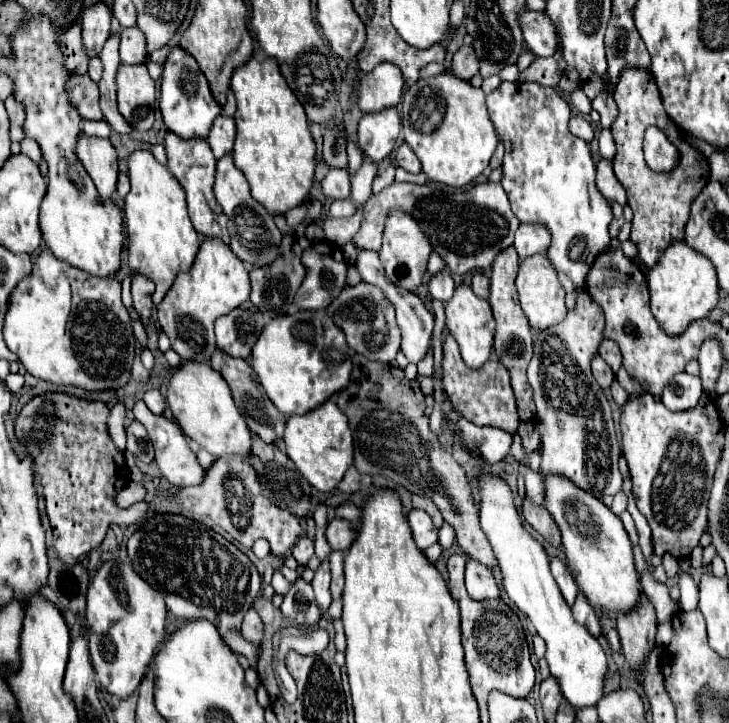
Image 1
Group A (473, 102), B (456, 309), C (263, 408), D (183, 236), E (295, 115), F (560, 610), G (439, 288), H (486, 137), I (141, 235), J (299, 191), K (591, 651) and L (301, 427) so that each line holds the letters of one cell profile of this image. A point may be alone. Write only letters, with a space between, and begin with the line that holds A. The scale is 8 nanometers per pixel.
A H
B
C
D I
E J
F K
G
L

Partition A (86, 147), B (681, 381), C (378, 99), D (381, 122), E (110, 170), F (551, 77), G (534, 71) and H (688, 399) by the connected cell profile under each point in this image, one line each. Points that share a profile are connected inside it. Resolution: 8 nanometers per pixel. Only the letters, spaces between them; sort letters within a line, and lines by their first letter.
A E
B H
C
D
F G

